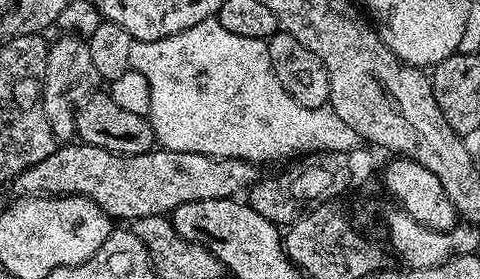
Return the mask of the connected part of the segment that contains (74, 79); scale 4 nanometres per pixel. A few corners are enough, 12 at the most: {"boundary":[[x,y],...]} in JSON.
{"boundary":[[89,40],[50,45],[42,106],[55,138],[75,136],[79,106],[99,88]]}

